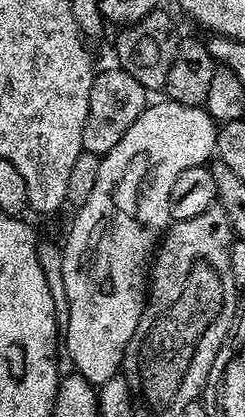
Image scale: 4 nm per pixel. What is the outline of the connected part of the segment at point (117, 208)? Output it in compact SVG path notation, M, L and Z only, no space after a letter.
M172 102L166 103L166 105L166 108L161 104L153 103L146 106L139 114L139 118L135 118L135 122L131 122L127 134L123 134L123 138L119 138L119 142L115 142L115 146L111 146L111 150L100 157L101 165L99 166L99 175L95 177L95 187L91 189L87 202L76 209L77 217L74 218L73 225L69 228L69 237L63 240L63 251L61 253L63 258L63 290L65 291L63 300L64 303L69 303L69 317L66 320L64 317L63 320L63 344L65 340L65 348L69 351L69 360L74 364L72 367L75 372L92 386L106 384L112 376L118 375L125 358L127 346L135 334L135 326L139 326L139 318L143 314L147 299L147 281L151 275L151 257L171 223L169 201L171 200L171 190L175 184L175 178L179 178L179 174L183 174L183 170L202 167L206 163L205 159L208 156L212 157L217 147L219 124L204 107L192 108Z

